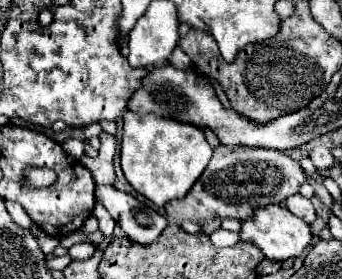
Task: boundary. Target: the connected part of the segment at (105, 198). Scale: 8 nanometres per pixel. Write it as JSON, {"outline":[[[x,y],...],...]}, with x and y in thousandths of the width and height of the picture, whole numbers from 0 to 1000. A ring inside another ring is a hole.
{"outline":[[[284,667],[284,724],[313,746],[330,789],[354,810],[371,853],[401,875],[442,875],[482,824],[488,789],[447,746],[412,731],[395,703],[354,688],[330,667]]]}

